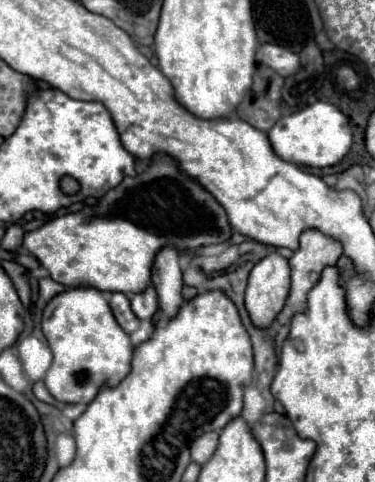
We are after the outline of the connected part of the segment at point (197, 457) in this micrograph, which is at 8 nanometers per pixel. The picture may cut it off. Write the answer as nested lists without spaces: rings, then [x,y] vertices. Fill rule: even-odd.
[[[204,433],[204,435],[200,435],[198,439],[194,439],[194,443],[190,447],[192,461],[198,463],[198,465],[204,465],[212,457],[216,445],[218,445],[218,433]]]

